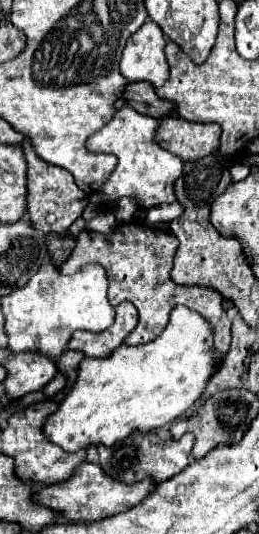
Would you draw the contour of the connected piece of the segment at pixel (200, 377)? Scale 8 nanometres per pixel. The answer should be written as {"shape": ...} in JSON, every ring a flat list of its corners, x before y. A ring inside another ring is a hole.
{"shape":[[178,305,170,313,170,323,154,341,136,347,120,345,110,357,104,359,84,357,78,365,74,385,66,391,66,397,60,401,58,409,46,417,42,433,50,443,56,443,68,453,76,453,90,445,112,447,116,441,126,439,134,431,148,433,182,417,202,395,214,371,216,363,212,359,212,327,196,311]]}

